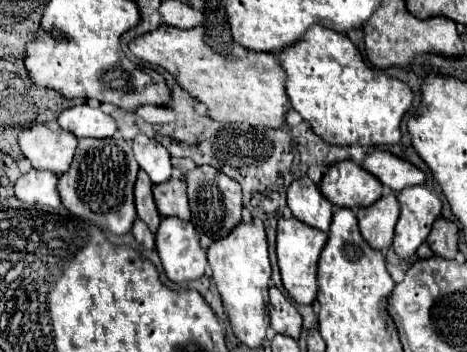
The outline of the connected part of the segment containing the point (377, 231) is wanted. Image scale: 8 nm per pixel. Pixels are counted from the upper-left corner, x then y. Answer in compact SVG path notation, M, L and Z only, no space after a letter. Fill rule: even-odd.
M391 192L381 196L367 208L359 208L359 230L367 244L377 250L385 250L393 242L393 230L399 218L399 202Z

